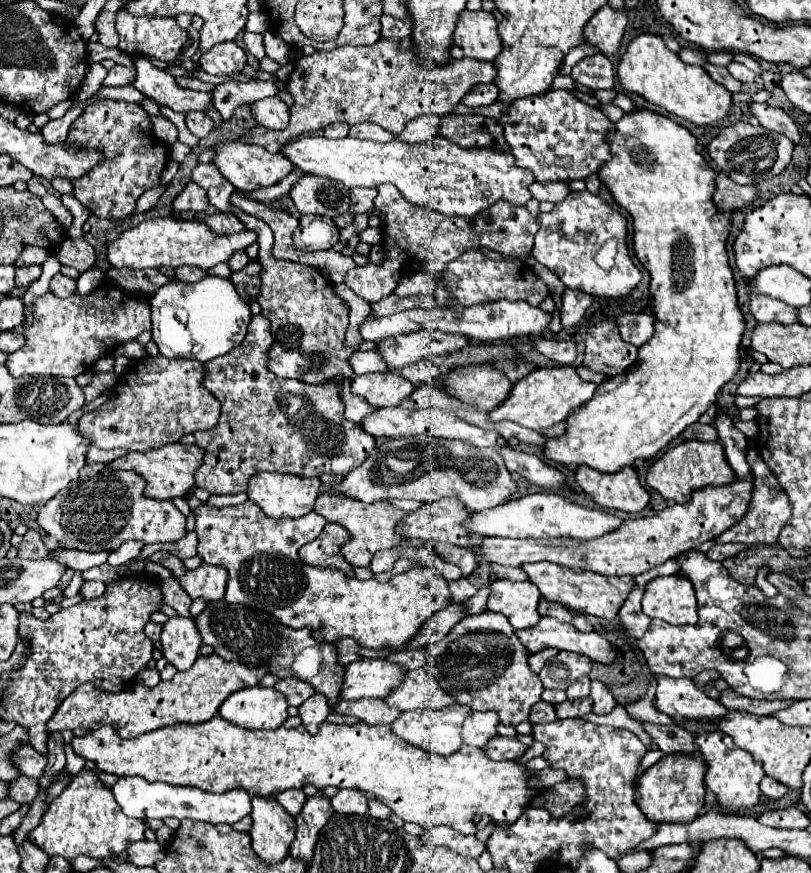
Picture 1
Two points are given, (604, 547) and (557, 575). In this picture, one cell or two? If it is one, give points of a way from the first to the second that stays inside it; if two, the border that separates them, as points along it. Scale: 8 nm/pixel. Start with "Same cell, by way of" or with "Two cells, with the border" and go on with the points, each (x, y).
Two cells, with the border (533, 563), (546, 560), (561, 566), (567, 566), (567, 568), (591, 570), (591, 572), (597, 572), (597, 574), (611, 576)

